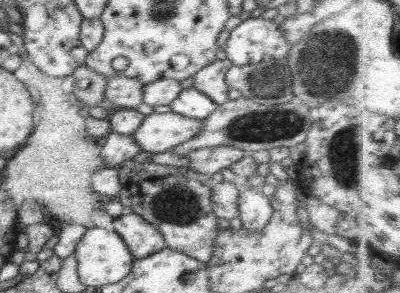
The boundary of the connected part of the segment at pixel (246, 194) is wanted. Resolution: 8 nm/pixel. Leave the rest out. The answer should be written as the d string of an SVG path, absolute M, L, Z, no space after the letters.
M241 182L240 188L239 218L248 230L261 233L273 213L270 200L259 189L245 186Z

